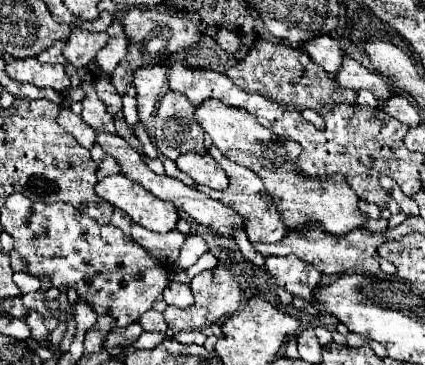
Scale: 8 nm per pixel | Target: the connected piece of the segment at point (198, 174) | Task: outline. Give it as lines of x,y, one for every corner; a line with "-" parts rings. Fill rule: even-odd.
194,152
182,154
182,156
178,156
176,166
182,172
186,172
190,178
194,178
198,184
204,184
208,188
226,190
230,186
226,172
212,160
210,154
204,154
204,156
194,154

